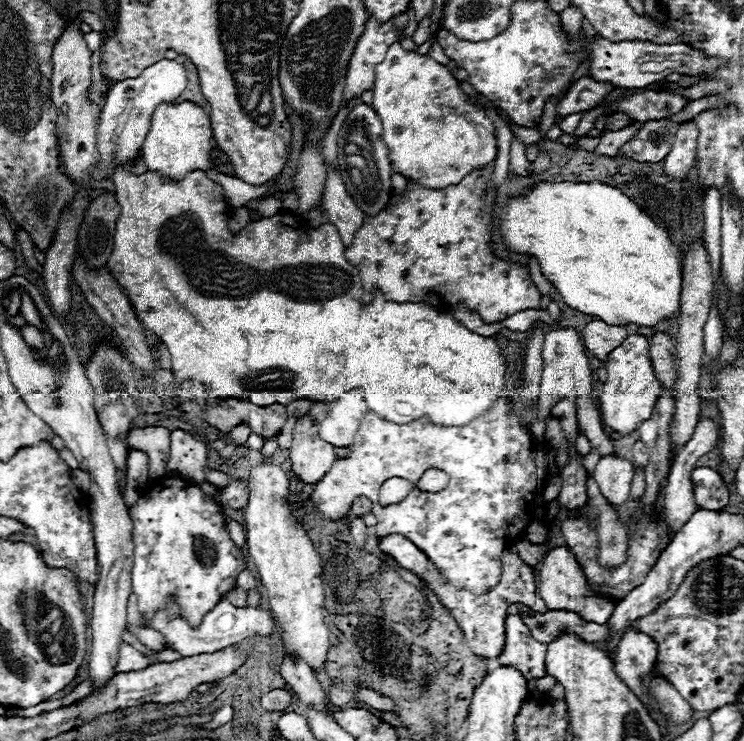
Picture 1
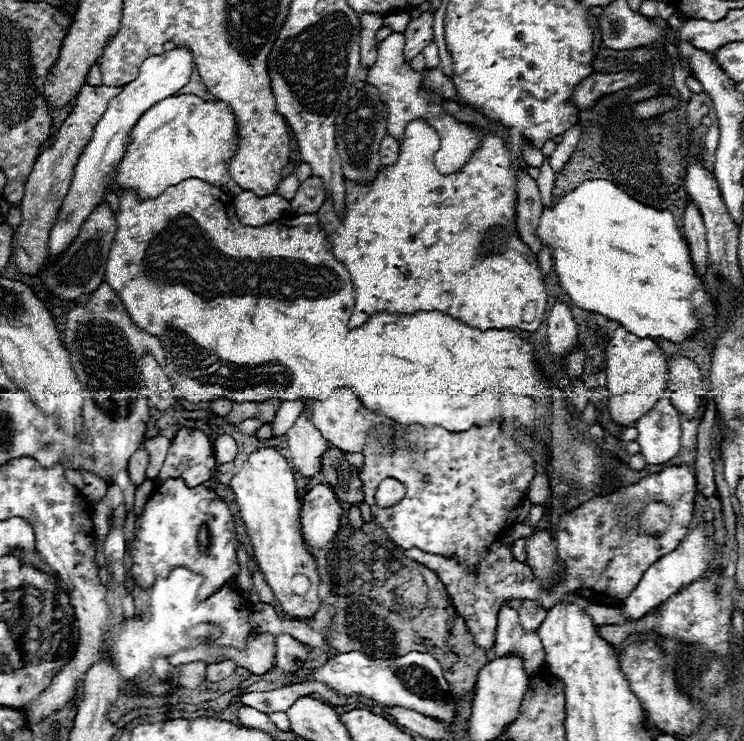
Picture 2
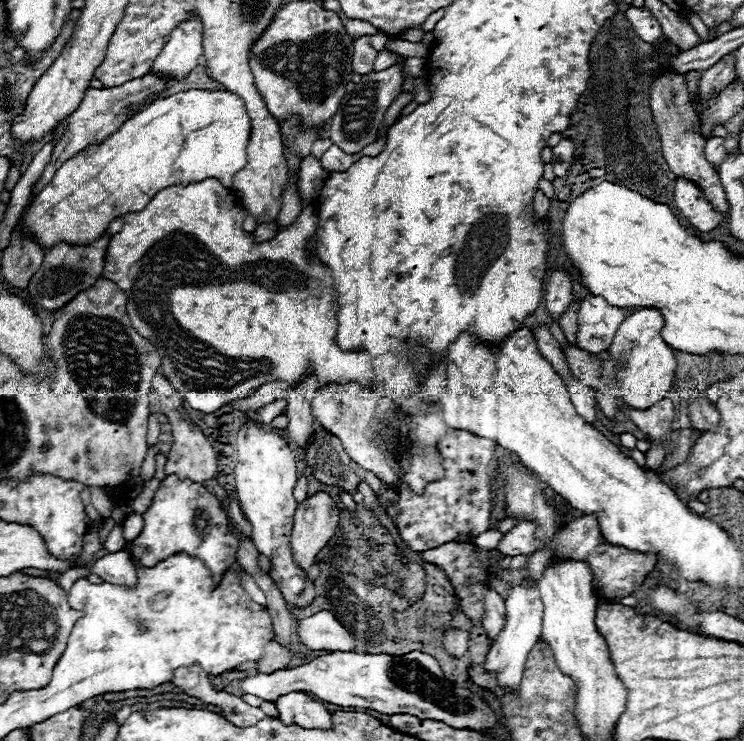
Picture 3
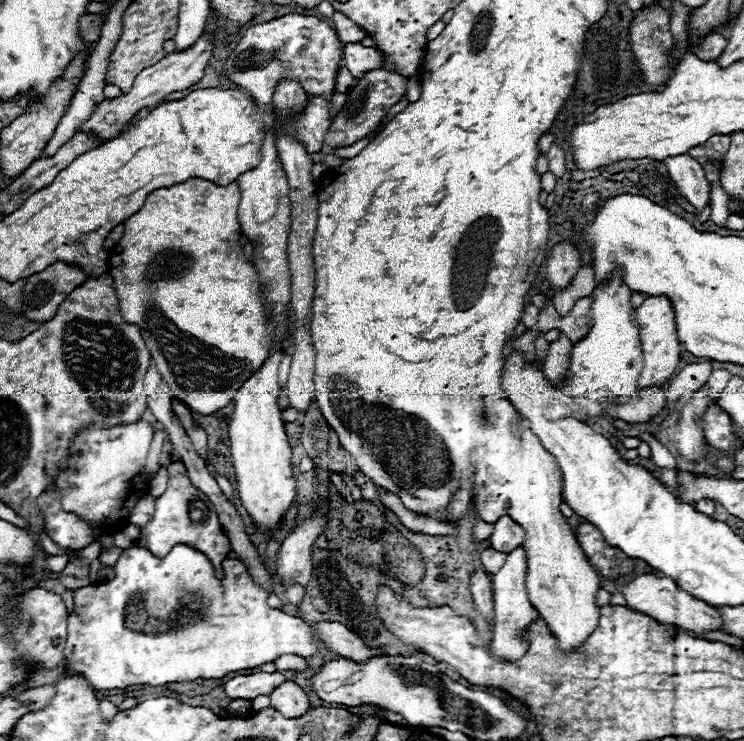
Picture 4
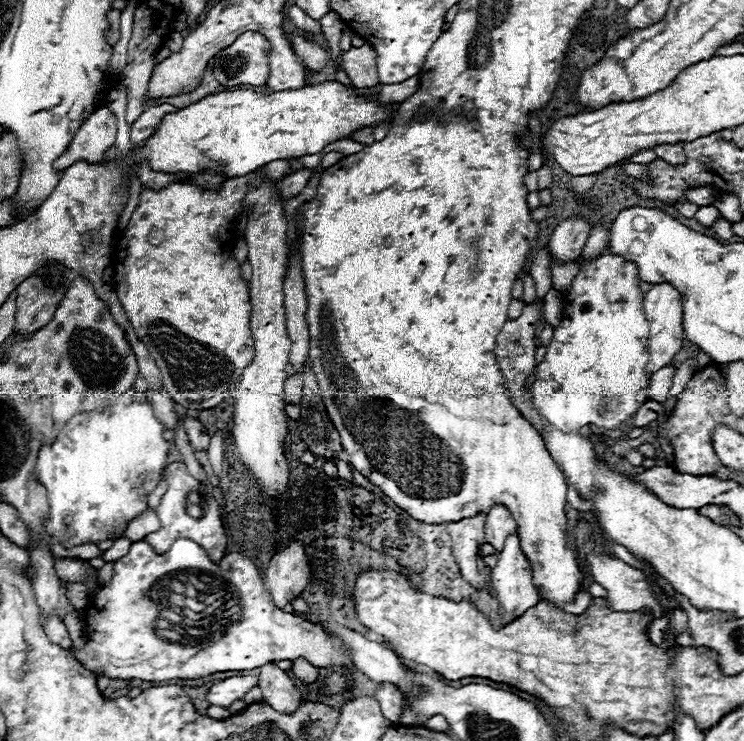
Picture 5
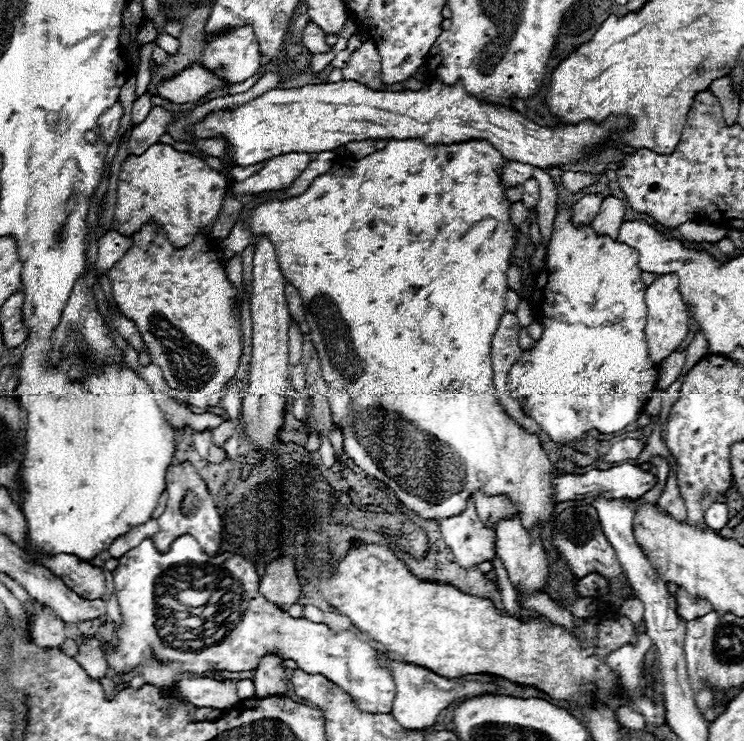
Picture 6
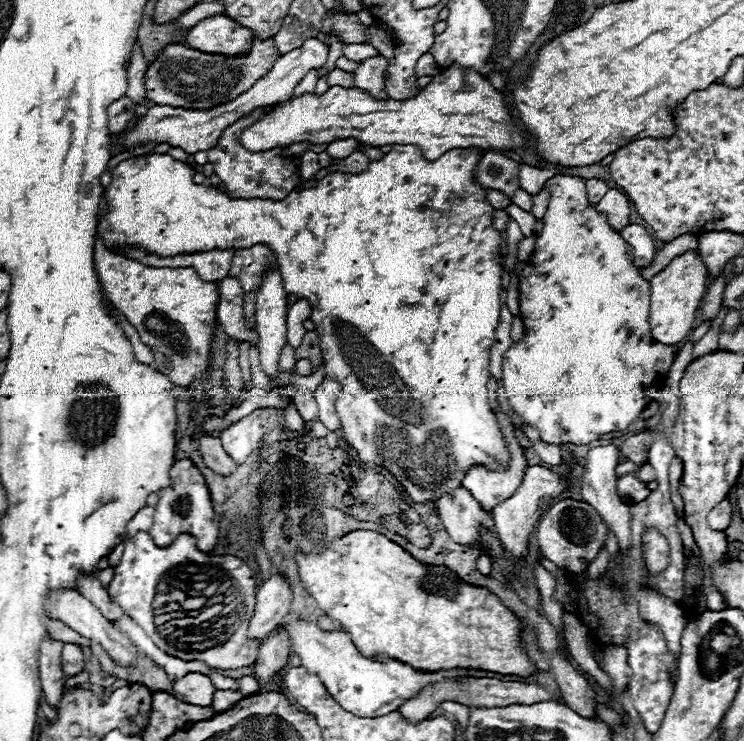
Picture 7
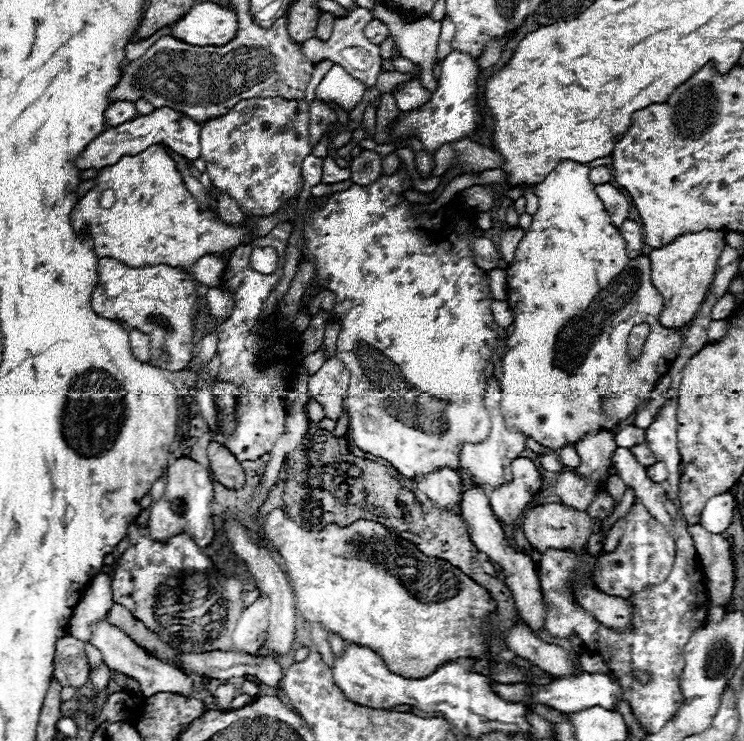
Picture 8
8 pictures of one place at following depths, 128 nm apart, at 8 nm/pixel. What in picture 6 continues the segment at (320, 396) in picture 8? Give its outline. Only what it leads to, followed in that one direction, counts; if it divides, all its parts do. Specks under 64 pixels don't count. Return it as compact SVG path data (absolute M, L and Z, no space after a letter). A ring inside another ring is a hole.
M332 424L332 434L328 434L328 440L332 442L335 450L335 458L337 461L340 460L341 453L343 452L343 435L342 430L338 426Z

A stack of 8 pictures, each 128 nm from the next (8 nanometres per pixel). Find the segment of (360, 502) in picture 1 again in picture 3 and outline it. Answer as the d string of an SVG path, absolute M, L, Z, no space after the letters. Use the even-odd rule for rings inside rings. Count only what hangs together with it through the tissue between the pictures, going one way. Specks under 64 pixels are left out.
M314 430L306 446L306 464L314 478L348 492L354 492L364 478L364 470L350 460L340 440L326 430Z

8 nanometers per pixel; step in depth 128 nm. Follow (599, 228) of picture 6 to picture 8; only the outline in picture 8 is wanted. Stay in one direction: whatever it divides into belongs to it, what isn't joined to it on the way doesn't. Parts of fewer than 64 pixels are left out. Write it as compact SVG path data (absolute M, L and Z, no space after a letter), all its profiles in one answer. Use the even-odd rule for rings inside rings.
M598 184L598 186L594 186L594 190L596 190L598 198L604 202L604 208L606 208L612 224L618 228L628 218L628 210L630 210L626 196L612 184Z

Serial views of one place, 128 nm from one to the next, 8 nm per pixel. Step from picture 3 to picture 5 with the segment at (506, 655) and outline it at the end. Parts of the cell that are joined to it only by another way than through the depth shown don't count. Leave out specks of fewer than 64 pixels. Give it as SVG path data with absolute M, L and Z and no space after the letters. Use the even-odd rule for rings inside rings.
M510 534L504 540L504 548L498 552L498 564L496 564L496 568L492 568L492 580L490 582L492 582L494 594L496 594L498 602L500 602L500 606L504 608L504 616L506 616L506 618L502 618L504 624L512 622L514 618L522 616L528 608L538 604L542 592L532 582L532 566L528 562L526 554L520 548L518 534Z

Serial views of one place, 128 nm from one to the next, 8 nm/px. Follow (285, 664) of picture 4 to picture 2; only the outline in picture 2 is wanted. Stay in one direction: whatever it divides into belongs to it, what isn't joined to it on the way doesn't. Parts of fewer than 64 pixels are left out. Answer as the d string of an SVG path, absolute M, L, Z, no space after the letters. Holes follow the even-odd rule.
M254 634L248 638L248 648L244 652L224 648L226 660L234 660L238 666L250 670L252 674L266 674L276 666L276 644L272 634Z

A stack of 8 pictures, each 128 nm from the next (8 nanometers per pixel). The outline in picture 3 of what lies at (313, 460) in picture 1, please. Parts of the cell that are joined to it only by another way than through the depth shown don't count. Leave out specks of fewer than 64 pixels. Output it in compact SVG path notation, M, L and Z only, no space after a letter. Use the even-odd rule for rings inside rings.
M306 374L302 378L302 382L298 384L298 388L294 388L288 396L286 396L286 416L288 416L288 434L290 440L294 444L298 444L300 448L306 448L312 430L314 430L314 416L312 416L312 398L318 390L318 382L314 374Z

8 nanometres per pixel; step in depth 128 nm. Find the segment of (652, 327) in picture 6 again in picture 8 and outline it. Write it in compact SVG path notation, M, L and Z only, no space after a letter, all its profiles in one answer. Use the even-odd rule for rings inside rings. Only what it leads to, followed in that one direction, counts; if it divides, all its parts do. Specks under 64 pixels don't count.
M722 228L688 232L688 234L674 238L670 244L654 248L650 252L652 282L664 298L664 310L660 314L660 322L666 328L682 328L696 316L712 284L720 252L724 250L724 236L726 236L726 230Z

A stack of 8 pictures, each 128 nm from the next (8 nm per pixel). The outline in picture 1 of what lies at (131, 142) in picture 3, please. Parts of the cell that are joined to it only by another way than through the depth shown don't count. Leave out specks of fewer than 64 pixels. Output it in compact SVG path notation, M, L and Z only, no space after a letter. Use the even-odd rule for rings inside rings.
M162 102L150 118L150 130L142 144L142 164L168 180L182 180L188 172L216 168L212 158L212 128L208 114L194 102Z

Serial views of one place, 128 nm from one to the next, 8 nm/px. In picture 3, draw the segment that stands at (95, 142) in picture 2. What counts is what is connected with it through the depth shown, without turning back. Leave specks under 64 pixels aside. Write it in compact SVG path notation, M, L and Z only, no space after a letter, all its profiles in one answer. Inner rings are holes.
M196 14L190 20L182 22L170 34L170 40L158 54L150 72L172 74L176 80L186 78L202 56L202 32L202 22Z

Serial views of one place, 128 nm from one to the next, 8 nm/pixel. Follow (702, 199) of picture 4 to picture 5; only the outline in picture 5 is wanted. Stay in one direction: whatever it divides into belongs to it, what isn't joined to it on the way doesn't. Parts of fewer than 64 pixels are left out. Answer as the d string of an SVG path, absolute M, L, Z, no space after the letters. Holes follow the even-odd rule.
M658 144L658 146L654 146L654 152L658 158L662 158L666 162L672 162L672 164L684 162L682 144ZM707 205L700 207L694 218L702 225L711 227L719 216L720 212L713 205Z

